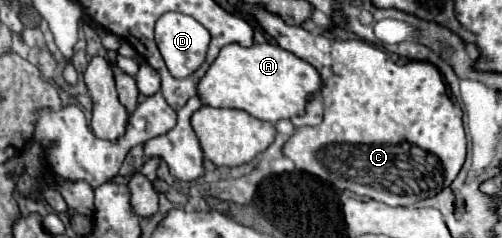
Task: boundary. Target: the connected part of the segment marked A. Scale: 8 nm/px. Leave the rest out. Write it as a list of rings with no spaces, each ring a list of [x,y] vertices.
[[[228,44],[200,80],[198,94],[208,106],[238,108],[258,120],[278,122],[282,118],[302,116],[310,98],[318,96],[322,86],[322,76],[312,64],[280,46],[252,44],[244,48],[240,44]]]

